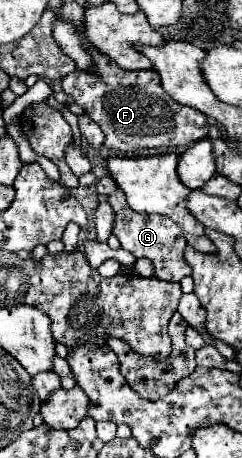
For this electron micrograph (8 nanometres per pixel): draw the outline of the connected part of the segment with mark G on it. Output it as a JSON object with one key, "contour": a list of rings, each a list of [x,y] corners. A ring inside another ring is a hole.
{"contour":[[[115,190],[109,196],[109,204],[115,212],[115,236],[121,242],[121,248],[131,252],[135,258],[149,258],[155,266],[155,276],[169,282],[181,282],[185,276],[191,276],[191,266],[183,260],[183,250],[187,242],[183,240],[183,232],[179,232],[179,226],[173,220],[167,220],[165,216],[147,216],[133,212],[127,202],[125,194],[121,190]]]}

